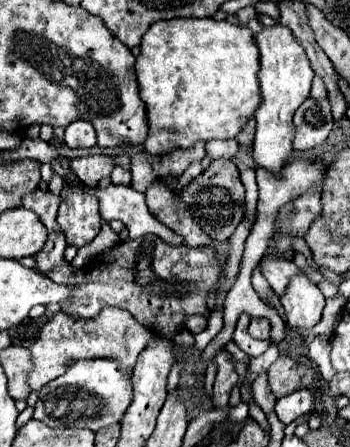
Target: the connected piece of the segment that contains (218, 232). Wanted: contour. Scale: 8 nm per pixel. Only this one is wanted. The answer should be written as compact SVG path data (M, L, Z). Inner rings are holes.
M214 159L202 175L192 179L190 185L178 193L178 197L212 241L226 241L244 217L244 185L230 159Z

